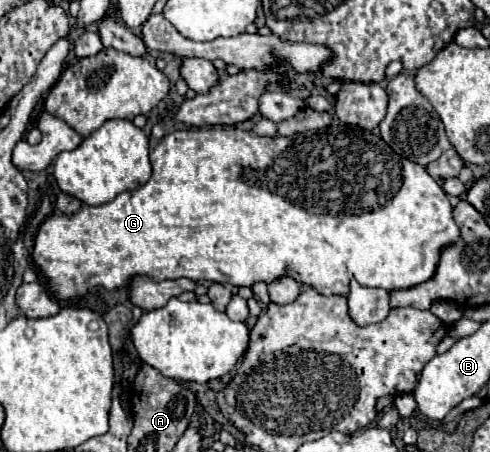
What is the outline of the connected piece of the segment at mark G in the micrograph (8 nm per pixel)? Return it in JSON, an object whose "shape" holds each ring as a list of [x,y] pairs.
{"shape":[[[332,124],[326,132],[302,132],[292,134],[290,138],[262,138],[254,132],[244,132],[234,126],[208,126],[208,128],[188,128],[176,130],[164,136],[158,146],[150,152],[152,162],[152,178],[134,192],[122,192],[112,202],[100,206],[82,206],[82,210],[68,218],[68,216],[50,216],[40,226],[36,234],[36,244],[32,252],[34,264],[40,268],[40,274],[50,282],[52,292],[58,300],[72,300],[84,296],[94,286],[104,286],[108,290],[116,290],[128,284],[128,280],[136,274],[146,274],[160,280],[176,280],[176,278],[190,278],[194,282],[208,280],[218,284],[230,284],[236,288],[248,286],[252,288],[256,282],[274,282],[282,276],[292,276],[296,282],[306,284],[320,294],[342,294],[350,292],[350,280],[358,280],[362,286],[368,288],[384,288],[384,290],[408,290],[410,286],[418,286],[428,282],[438,268],[438,258],[446,246],[452,246],[460,238],[460,230],[452,218],[452,206],[442,190],[442,186],[426,172],[424,166],[414,164],[402,156],[398,156],[386,142],[382,142],[378,132],[362,130],[358,126],[346,124]]]}

